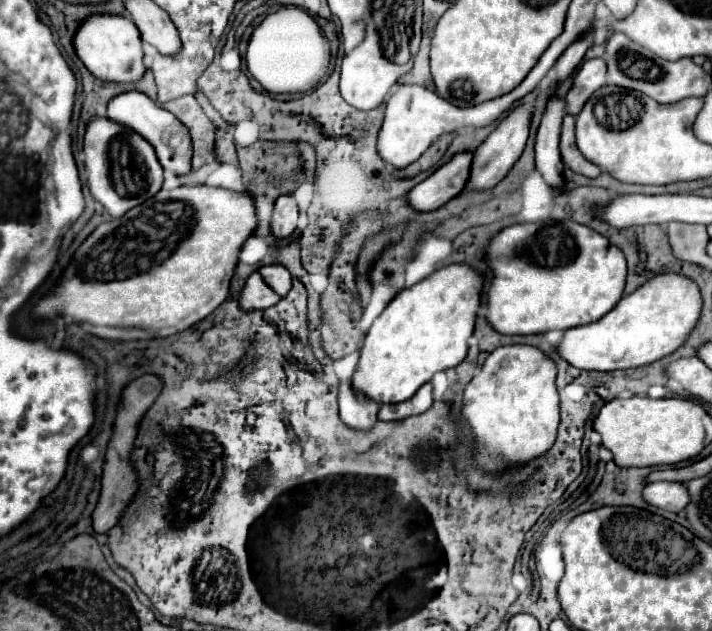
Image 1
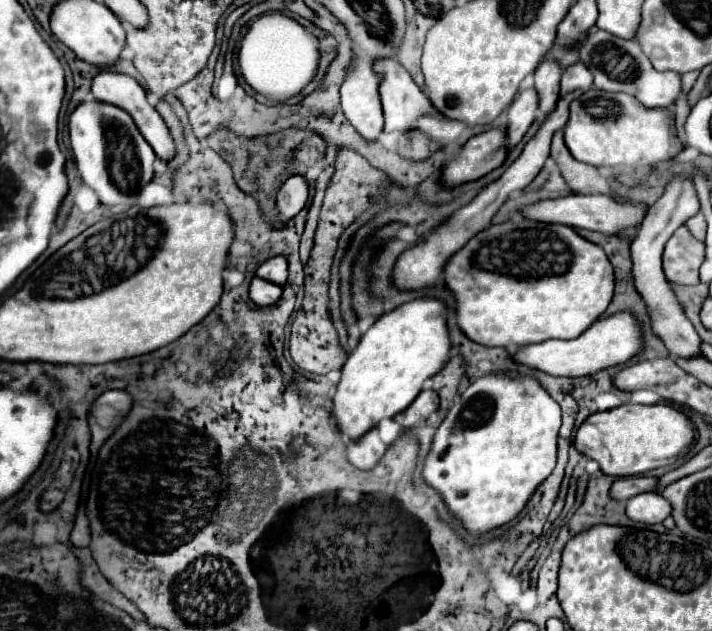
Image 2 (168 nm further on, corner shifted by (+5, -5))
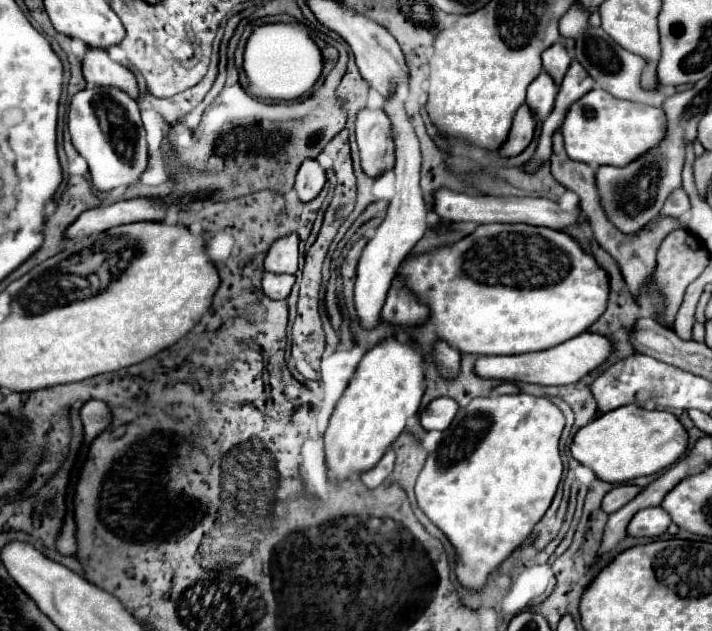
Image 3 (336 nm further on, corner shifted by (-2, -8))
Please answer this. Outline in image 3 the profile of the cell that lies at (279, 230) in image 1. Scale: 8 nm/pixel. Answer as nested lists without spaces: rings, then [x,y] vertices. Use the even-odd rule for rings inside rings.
[[[315,159],[305,161],[295,177],[295,191],[299,195],[299,201],[309,203],[311,199],[315,199],[319,191],[323,189],[325,181],[327,179],[325,179],[325,171],[321,169],[321,165]]]

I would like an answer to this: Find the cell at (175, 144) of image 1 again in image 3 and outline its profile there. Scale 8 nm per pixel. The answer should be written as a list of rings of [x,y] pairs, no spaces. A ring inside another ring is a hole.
[[[89,49],[83,59],[83,75],[89,85],[97,87],[115,87],[125,91],[129,97],[139,99],[141,91],[137,85],[137,77],[123,65],[109,59],[103,49]]]

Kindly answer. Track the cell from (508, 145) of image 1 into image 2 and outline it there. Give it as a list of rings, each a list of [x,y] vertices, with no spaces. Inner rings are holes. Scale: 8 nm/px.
[[[526,88],[520,90],[516,100],[508,108],[506,116],[506,138],[508,138],[508,148],[514,148],[530,124],[536,120],[538,114],[538,92],[536,88]]]

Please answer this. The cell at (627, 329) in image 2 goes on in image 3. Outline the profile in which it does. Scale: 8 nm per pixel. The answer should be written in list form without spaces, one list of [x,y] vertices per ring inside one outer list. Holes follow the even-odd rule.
[[[587,331],[571,341],[565,341],[545,351],[479,357],[475,363],[475,373],[481,377],[495,377],[495,379],[505,379],[505,381],[523,381],[523,383],[539,383],[539,385],[569,385],[569,383],[577,383],[587,373],[603,365],[611,353],[613,353],[613,341],[609,337]]]

